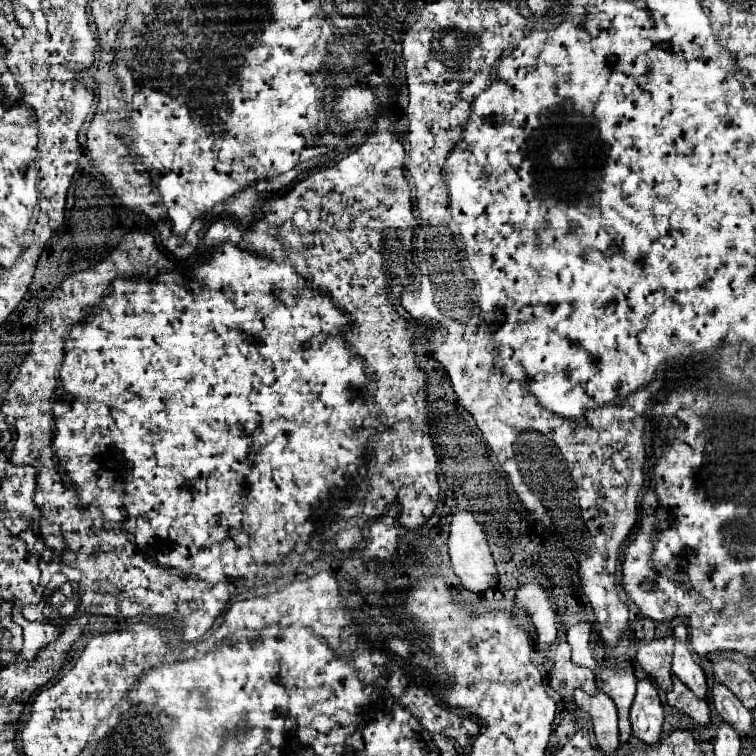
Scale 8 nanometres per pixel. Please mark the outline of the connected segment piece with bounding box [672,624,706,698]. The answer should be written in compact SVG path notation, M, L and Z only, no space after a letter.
M678 624L674 628L674 638L676 638L674 656L672 656L674 676L678 676L696 696L706 698L706 676L688 650L688 630L684 624Z

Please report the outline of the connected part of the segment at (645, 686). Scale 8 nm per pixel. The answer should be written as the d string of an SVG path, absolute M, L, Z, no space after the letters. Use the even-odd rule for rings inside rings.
M648 678L638 680L636 698L630 708L630 722L632 722L632 734L642 742L654 744L660 740L664 714L658 692Z

